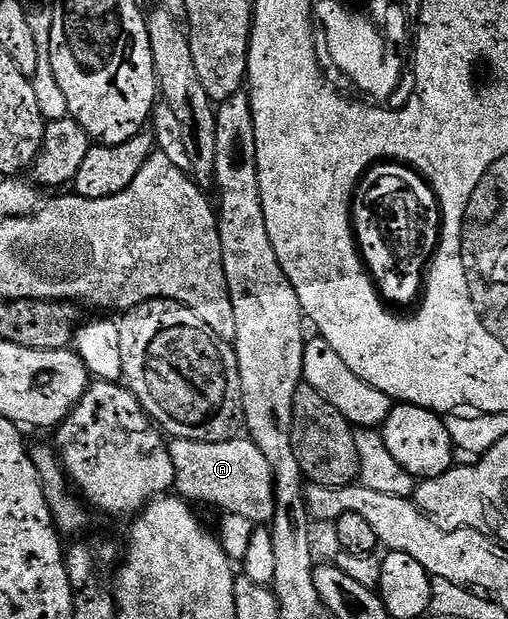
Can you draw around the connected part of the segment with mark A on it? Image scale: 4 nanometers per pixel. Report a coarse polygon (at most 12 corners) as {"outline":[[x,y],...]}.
{"outline":[[248,438],[169,441],[179,497],[255,526],[274,475]]}

